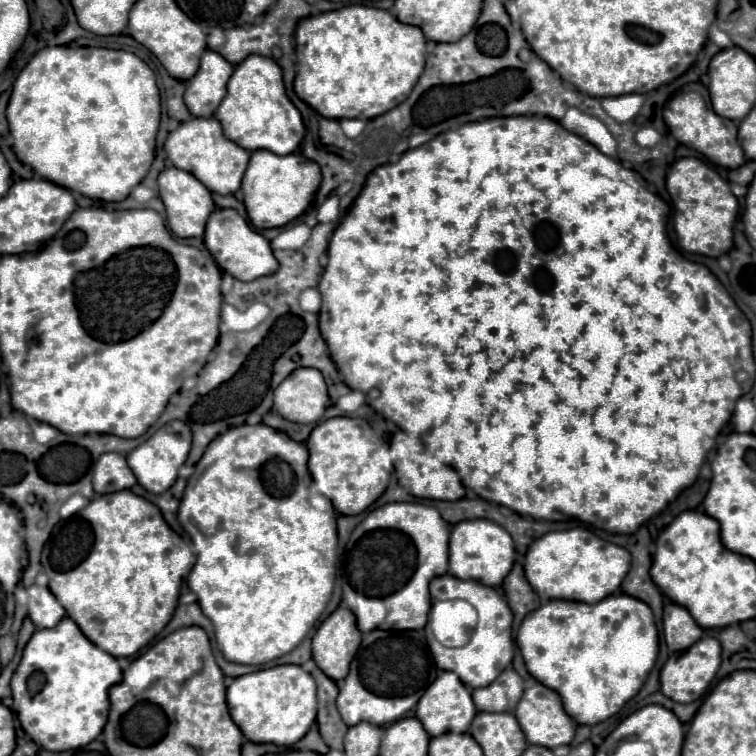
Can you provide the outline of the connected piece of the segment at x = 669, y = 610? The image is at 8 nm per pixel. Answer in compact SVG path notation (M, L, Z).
M668 603L663 612L663 632L670 651L684 651L702 637L702 629L696 625L692 615L676 605Z

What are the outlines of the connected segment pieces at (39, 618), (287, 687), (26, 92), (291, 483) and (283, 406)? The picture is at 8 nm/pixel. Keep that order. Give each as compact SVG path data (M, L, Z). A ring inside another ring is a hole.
M30 585L26 591L30 595L28 617L32 619L32 623L36 625L36 629L54 627L66 615L64 607L56 601L56 597L52 595L52 591L48 587Z
M276 665L240 675L228 687L226 701L232 721L254 743L294 745L308 733L316 719L316 683L300 665Z
M73 42L71 45L54 45L54 47L44 47L40 49L30 61L28 65L20 71L18 79L14 81L12 87L12 95L6 109L6 117L9 124L9 132L14 139L14 153L16 157L30 165L40 177L66 187L70 191L78 191L86 197L92 199L102 199L102 201L124 201L132 187L136 187L144 175L148 173L152 159L154 159L154 149L156 149L156 133L158 133L158 125L160 125L160 91L156 85L156 77L152 73L152 69L134 53L128 51L114 51L114 49L85 47Z
M258 423L257 425L243 424L230 428L224 433L224 435L218 435L218 437L208 445L208 449L204 451L202 459L196 463L196 471L194 471L192 477L188 479L188 485L186 485L186 491L184 491L184 497L182 497L182 503L180 503L180 509L178 509L178 521L182 523L184 531L192 537L192 545L194 545L194 553L196 553L196 565L194 565L194 569L192 569L190 575L188 575L188 587L196 593L196 597L198 597L198 605L202 607L202 613L212 621L214 631L216 631L216 643L218 643L218 649L222 651L222 655L224 655L228 661L244 663L244 665L262 665L262 663L266 663L266 661L270 661L270 659L276 659L276 657L280 657L280 655L292 651L292 649L294 649L294 647L306 637L306 633L312 629L312 625L318 621L318 617L320 617L322 611L326 609L326 603L328 603L328 599L330 599L330 595L332 595L332 587L334 587L334 571L336 571L336 555L338 555L336 515L342 515L342 513L336 511L336 507L332 505L332 501L328 501L324 495L318 493L318 489L316 489L316 485L314 485L314 481L312 481L312 477L310 477L310 473L308 473L306 463L308 463L308 449L306 449L304 443L292 441L284 431L276 431L276 429L272 429L272 427L268 427L268 425L265 425L264 423Z
M294 369L274 391L274 411L294 423L316 423L330 403L318 369Z

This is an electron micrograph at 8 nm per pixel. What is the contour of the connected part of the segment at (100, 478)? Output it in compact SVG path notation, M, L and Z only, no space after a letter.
M104 453L94 465L94 491L98 495L130 489L136 483L132 469L128 469L126 457L120 453Z

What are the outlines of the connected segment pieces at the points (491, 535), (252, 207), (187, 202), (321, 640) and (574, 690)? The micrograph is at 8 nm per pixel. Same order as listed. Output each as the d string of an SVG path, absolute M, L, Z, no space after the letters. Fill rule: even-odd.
M490 519L460 521L450 533L450 569L454 577L476 579L484 585L500 587L514 563L514 543L510 533Z
M266 149L254 151L242 179L244 205L252 225L258 229L282 227L292 219L300 217L312 203L318 185L320 185L320 167L314 161L306 161L298 153L280 157Z
M166 167L158 175L158 189L160 189L160 199L164 201L166 207L166 215L168 215L166 219L170 231L178 237L202 237L208 215L214 209L212 193L204 185L200 185L200 181L192 177L192 173L184 173L182 169L176 167Z
M338 607L314 633L312 659L328 677L342 681L348 675L348 665L356 655L360 637L356 617L348 609Z
M618 593L594 605L554 599L528 613L516 643L534 679L556 689L566 713L580 725L596 725L618 713L644 685L658 655L658 629L650 607Z

